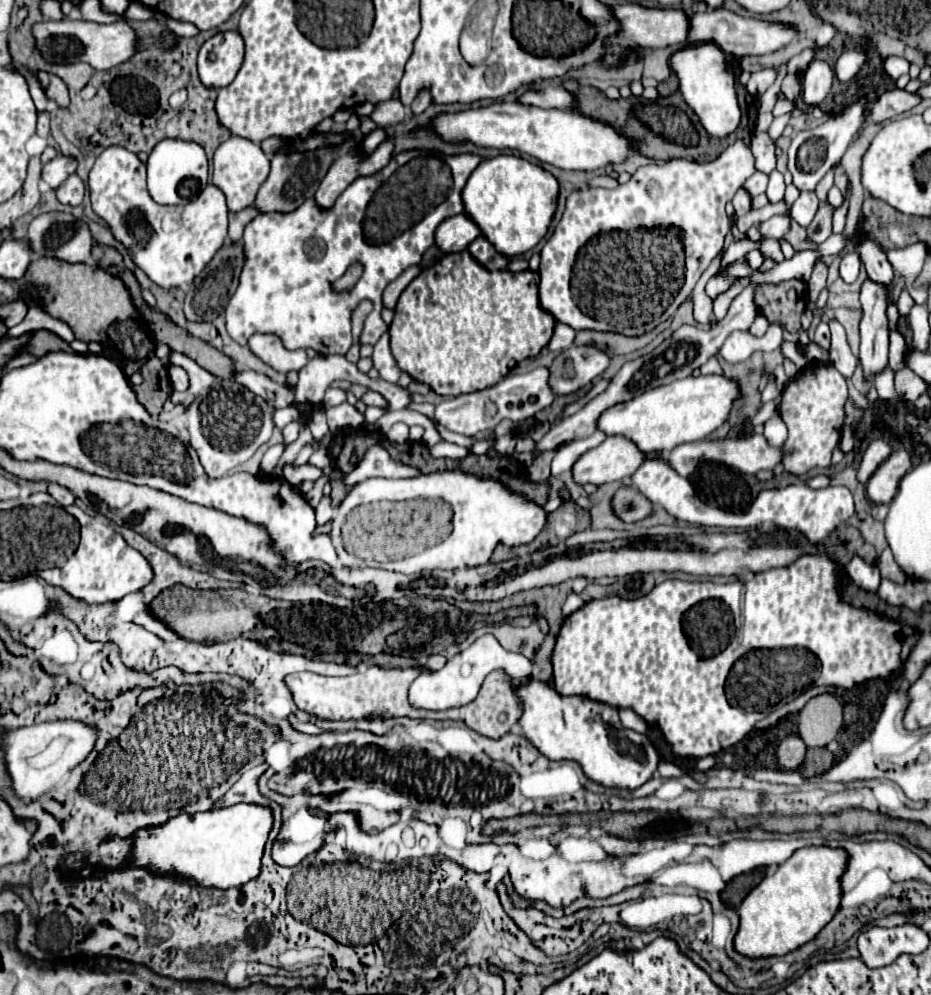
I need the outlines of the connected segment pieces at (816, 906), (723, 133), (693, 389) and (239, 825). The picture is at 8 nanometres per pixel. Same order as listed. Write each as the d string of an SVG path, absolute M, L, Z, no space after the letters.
M807 846L797 850L773 874L767 874L739 906L741 926L735 950L749 956L783 956L811 942L837 914L841 902L841 876L849 854L843 848Z
M703 42L681 48L671 56L671 70L679 78L679 90L687 106L699 116L699 122L709 136L727 138L737 130L741 122L741 110L737 102L737 72L719 46L713 42Z
M689 376L675 380L671 384L659 386L625 402L623 406L613 406L603 412L599 418L599 430L607 436L627 436L631 438L643 452L671 452L679 444L697 442L707 438L711 432L721 428L733 410L733 402L741 398L741 384L735 378L727 376Z
M235 804L197 812L193 816L181 814L167 820L163 826L139 830L135 834L131 866L143 866L157 874L177 874L193 878L201 886L215 886L221 890L243 886L261 872L261 858L269 832L273 828L273 810L261 804Z

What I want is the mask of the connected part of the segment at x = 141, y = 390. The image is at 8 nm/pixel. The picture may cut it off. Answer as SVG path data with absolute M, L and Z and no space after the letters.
M149 358L143 368L143 384L137 386L137 398L141 402L145 402L143 406L147 406L147 410L151 410L151 414L159 416L163 410L165 400L169 400L171 396L171 384L169 384L169 376L167 376L167 368L163 366L163 362L159 358Z

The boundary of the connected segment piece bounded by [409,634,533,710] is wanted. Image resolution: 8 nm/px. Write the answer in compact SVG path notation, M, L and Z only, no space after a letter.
M487 634L477 642L473 642L467 650L451 656L439 672L421 673L409 688L409 702L417 708L427 708L427 710L447 710L453 706L463 706L477 696L483 678L493 670L505 670L507 676L515 682L515 686L523 684L525 678L533 672L531 662L525 656L503 650L499 642L491 634Z

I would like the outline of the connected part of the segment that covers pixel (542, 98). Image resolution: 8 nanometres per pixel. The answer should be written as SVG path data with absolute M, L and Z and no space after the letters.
M547 86L539 92L529 90L519 98L519 102L537 108L559 108L559 110L573 110L577 106L577 98L561 86Z

